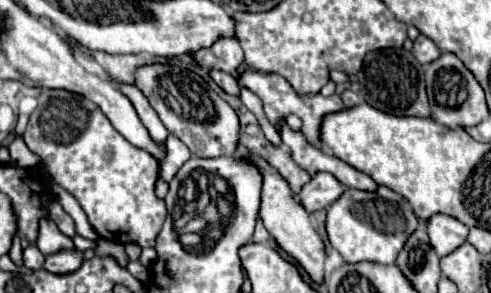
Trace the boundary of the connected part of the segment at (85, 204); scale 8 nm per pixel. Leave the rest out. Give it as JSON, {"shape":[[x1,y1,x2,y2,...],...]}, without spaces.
{"shape":[[42,89,38,97,38,107,32,111,30,123,24,131,24,141,28,149,42,159,44,169,54,177,54,181,76,197,92,229,100,237,122,245,136,243,140,247,154,247,156,235,160,233,162,223,166,219,164,199,158,199,154,195,160,165,150,153,128,143,112,127,112,123,106,119,106,115,100,111,96,103,64,89]]}

